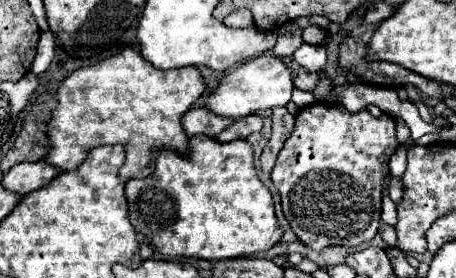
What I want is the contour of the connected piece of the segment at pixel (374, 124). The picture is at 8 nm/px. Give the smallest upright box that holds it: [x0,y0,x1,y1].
[271,102,397,250]

